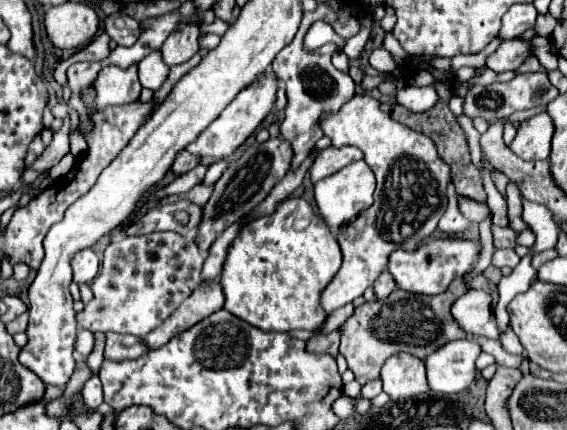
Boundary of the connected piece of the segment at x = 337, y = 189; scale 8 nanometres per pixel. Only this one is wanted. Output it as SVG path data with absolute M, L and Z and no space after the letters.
M354 161L352 165L340 169L332 177L318 181L314 187L314 199L318 203L320 215L328 225L342 225L352 217L356 217L358 213L362 213L364 209L368 209L368 205L372 205L374 189L376 189L376 179L372 169L366 165L366 161Z

